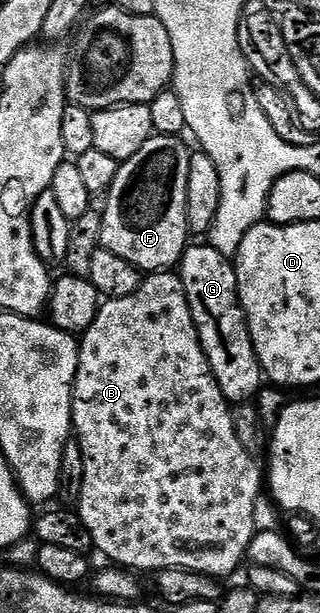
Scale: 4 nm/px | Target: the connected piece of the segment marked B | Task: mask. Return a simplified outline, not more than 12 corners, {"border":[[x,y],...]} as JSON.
{"border":[[177,272],[81,334],[76,512],[126,571],[247,560],[264,489]]}

